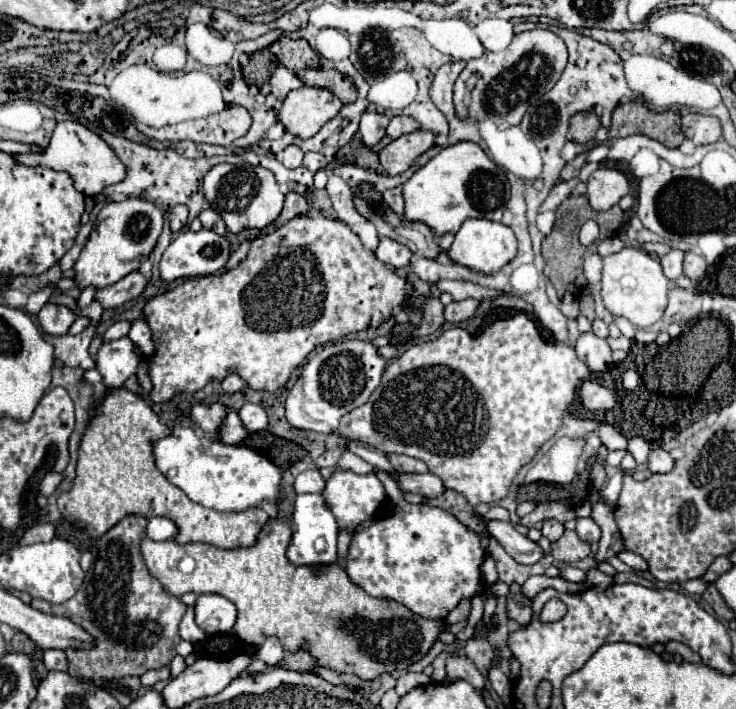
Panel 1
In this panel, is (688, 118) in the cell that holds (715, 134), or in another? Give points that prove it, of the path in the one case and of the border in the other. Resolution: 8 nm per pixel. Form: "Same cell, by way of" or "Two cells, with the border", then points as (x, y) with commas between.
Same cell, by way of (703, 125)

